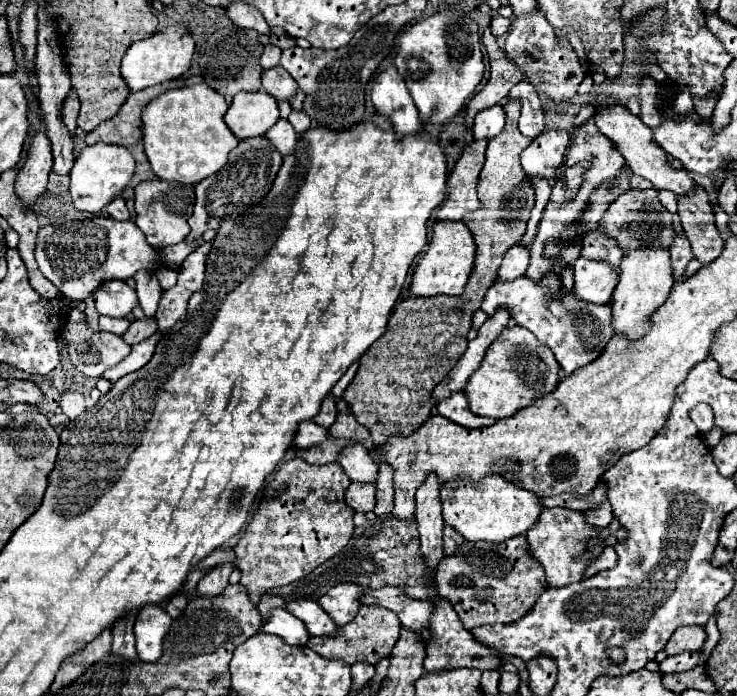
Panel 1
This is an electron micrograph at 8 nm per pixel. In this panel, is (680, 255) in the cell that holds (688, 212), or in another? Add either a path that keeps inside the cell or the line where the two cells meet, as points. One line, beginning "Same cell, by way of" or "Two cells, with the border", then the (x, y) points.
Two cells, with the border (684, 233), (687, 236), (687, 239), (691, 242), (694, 258)

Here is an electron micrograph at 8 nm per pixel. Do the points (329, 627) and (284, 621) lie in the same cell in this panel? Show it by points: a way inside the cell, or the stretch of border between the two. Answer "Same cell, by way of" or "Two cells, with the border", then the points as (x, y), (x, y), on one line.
Two cells, with the border (285, 608), (286, 610), (289, 610), (289, 613), (292, 613), (295, 617), (297, 617), (297, 619), (300, 619), (305, 624), (307, 631), (312, 636)

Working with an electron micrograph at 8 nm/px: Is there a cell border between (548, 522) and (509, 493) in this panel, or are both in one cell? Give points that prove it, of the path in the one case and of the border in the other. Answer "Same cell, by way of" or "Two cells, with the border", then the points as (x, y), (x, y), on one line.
Two cells, with the border (526, 534), (527, 531), (529, 529), (532, 529), (532, 526), (535, 525), (537, 521), (539, 521), (540, 514), (542, 513), (542, 510), (544, 508)

